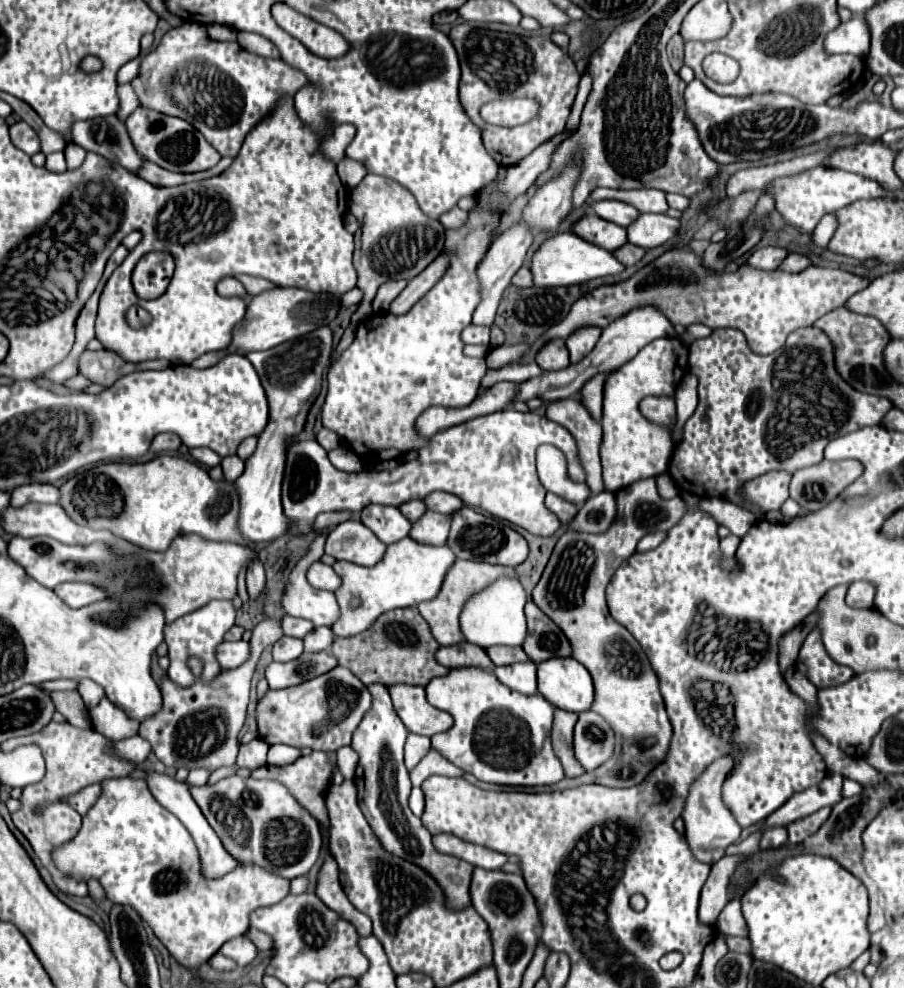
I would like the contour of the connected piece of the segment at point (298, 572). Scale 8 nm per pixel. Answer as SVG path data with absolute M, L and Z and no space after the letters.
M319 533L319 537L309 543L311 549L293 567L281 595L281 607L287 615L307 619L317 627L331 625L339 617L339 605L335 601L335 595L331 591L319 591L311 587L305 579L305 569L309 569L311 563L321 559L325 539L327 533Z

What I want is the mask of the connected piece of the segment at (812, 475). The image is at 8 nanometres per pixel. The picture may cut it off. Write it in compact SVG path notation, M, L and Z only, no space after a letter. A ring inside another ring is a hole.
M823 459L819 465L811 465L793 473L789 497L797 501L805 511L817 511L835 499L861 473L863 465L859 461Z

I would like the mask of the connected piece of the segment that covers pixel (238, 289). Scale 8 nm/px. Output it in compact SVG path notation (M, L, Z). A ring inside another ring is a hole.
M223 277L223 279L217 283L217 293L223 295L223 297L233 297L233 295L245 297L245 295L247 295L247 291L243 289L243 285L241 285L235 277Z

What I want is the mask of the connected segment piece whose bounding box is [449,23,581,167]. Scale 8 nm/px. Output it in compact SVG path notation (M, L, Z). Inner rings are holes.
M471 23L455 25L449 31L449 39L455 45L461 63L461 105L469 119L483 131L483 145L497 165L511 167L519 163L543 141L547 141L547 137L553 137L565 129L581 75L575 69L573 59L551 39L473 29ZM499 95L517 95L539 101L537 117L517 127L497 127L485 123L479 115L479 109L487 101L499 99Z

